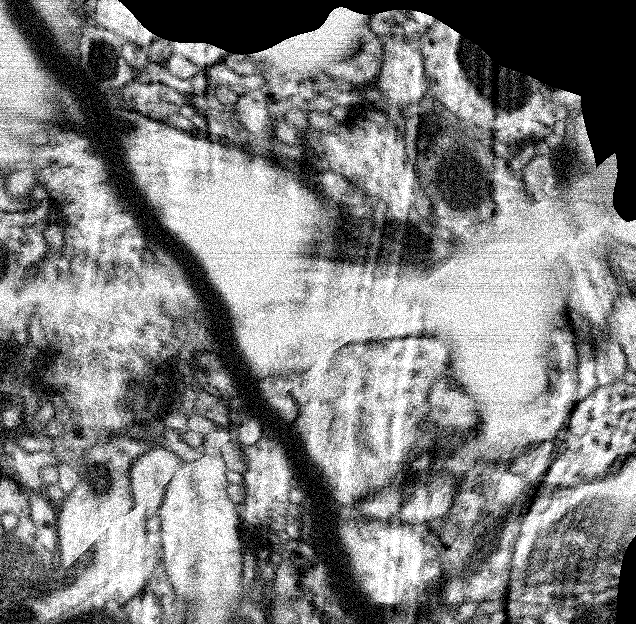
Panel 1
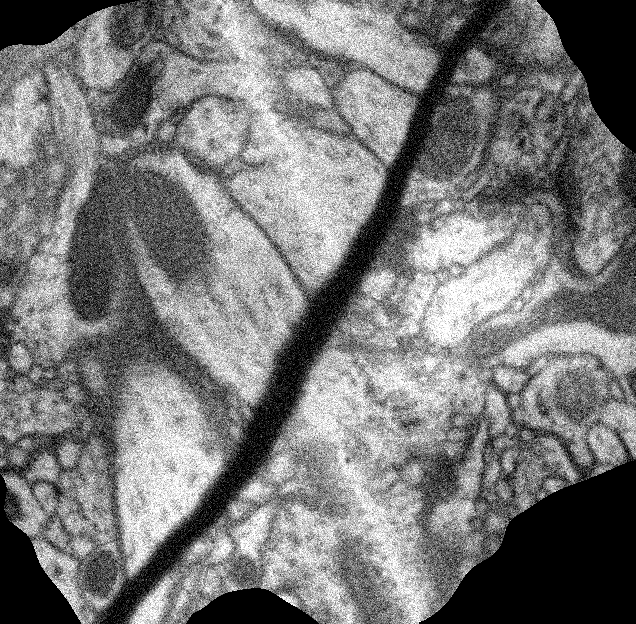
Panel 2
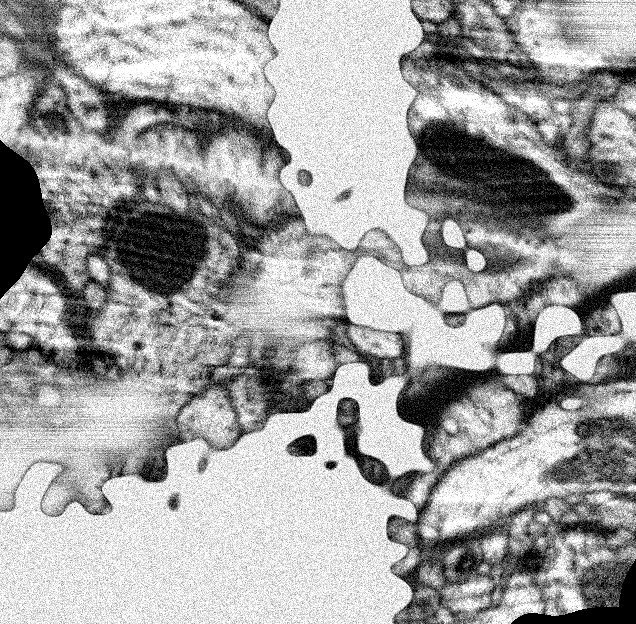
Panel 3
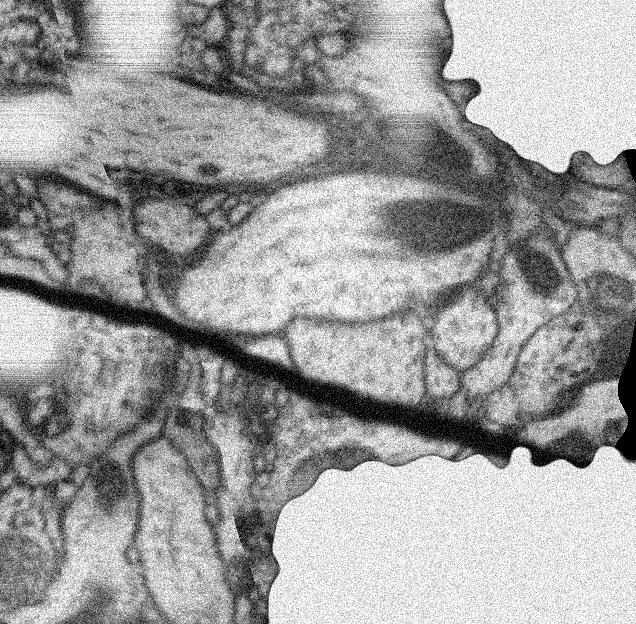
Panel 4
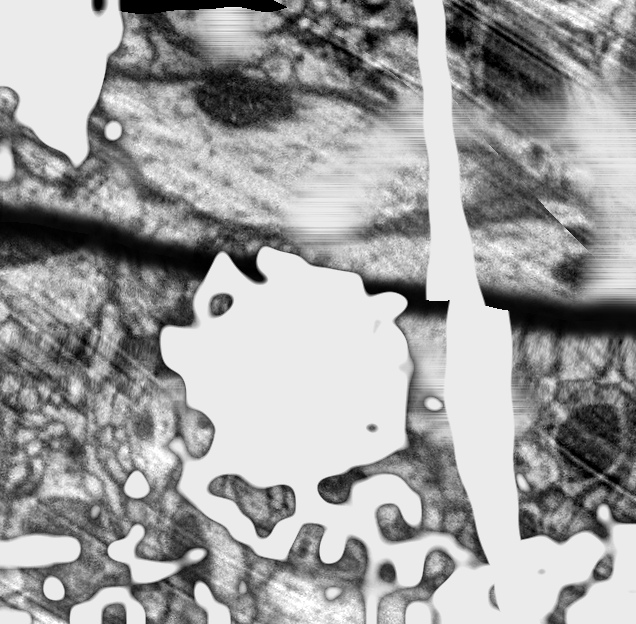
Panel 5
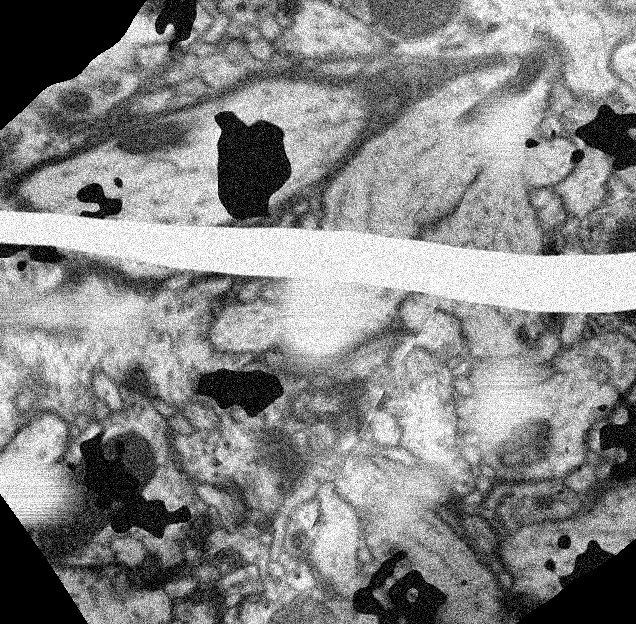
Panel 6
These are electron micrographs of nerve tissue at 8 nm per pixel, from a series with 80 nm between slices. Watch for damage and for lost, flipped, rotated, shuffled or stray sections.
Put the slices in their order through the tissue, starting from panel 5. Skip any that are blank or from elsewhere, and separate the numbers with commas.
5, 6, 1, 4, 2, 3

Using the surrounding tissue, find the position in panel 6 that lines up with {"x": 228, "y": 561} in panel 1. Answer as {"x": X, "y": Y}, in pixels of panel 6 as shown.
{"x": 449, "y": 550}

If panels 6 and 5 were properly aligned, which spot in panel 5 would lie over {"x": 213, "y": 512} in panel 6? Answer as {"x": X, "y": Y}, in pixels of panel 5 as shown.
{"x": 93, "y": 334}

